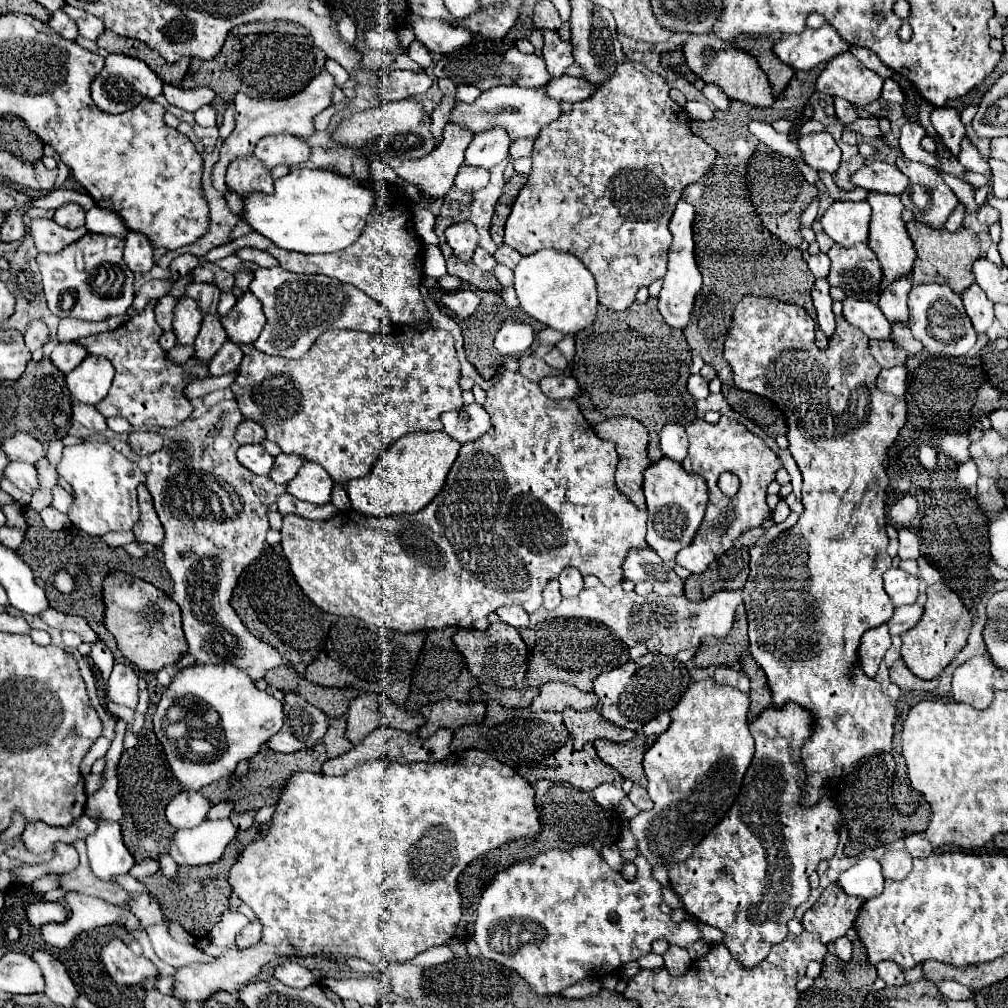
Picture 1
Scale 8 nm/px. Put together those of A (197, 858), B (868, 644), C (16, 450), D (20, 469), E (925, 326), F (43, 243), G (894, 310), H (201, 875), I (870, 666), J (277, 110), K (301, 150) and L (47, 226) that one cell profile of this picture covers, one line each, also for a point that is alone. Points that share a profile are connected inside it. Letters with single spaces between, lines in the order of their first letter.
A
B I
C
D
E
F L
G
H
J
K

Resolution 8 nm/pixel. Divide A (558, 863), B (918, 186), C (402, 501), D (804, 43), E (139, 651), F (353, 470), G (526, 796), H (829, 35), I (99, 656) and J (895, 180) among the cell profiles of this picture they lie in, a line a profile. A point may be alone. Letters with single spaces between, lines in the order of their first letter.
A
B
C
D H
E
F
G
I
J

